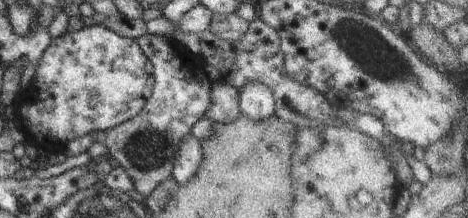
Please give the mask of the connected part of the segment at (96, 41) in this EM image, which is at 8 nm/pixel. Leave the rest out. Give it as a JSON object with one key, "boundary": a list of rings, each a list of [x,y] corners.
{"boundary":[[[99,24],[52,38],[41,57],[34,64],[27,63],[23,81],[26,86],[17,97],[17,114],[26,121],[24,131],[32,137],[28,143],[38,143],[49,159],[58,153],[66,156],[66,144],[76,137],[105,132],[138,115],[152,93],[154,78],[153,65],[134,38],[123,38]]]}

